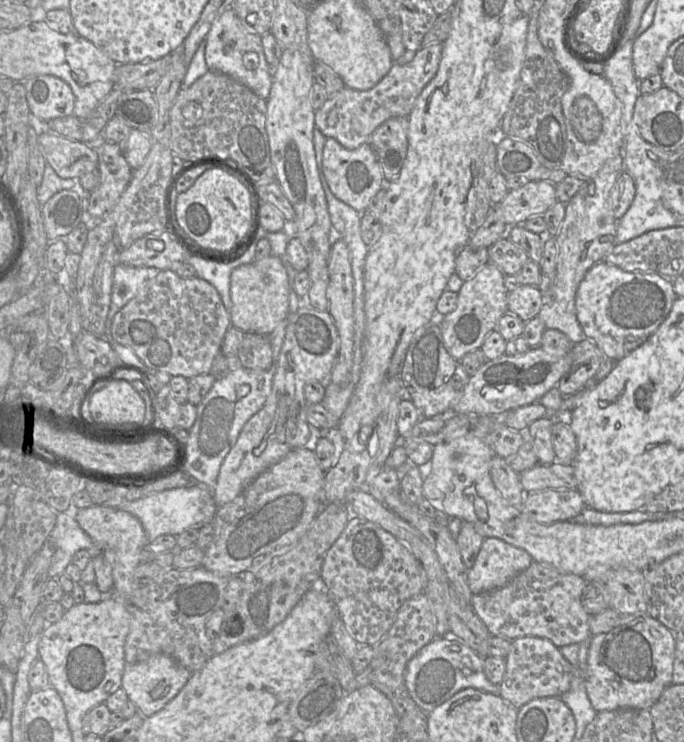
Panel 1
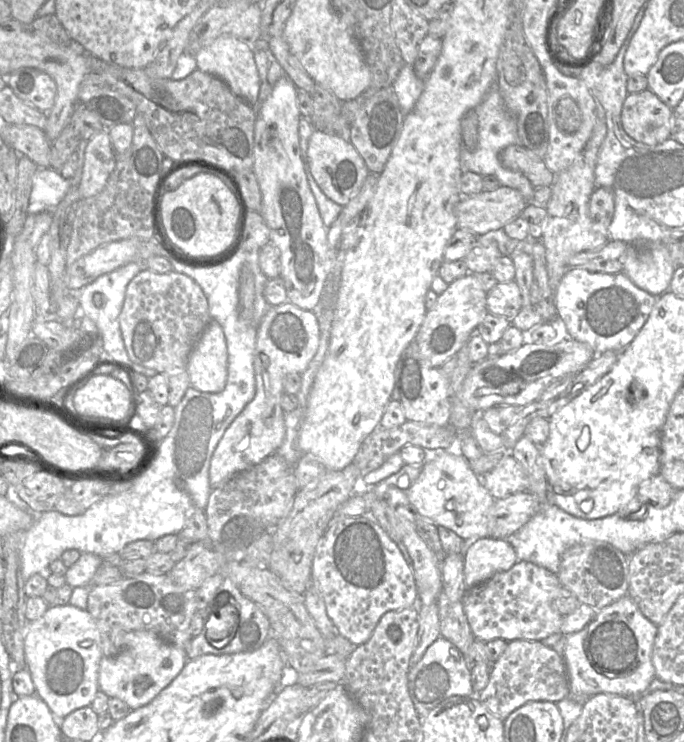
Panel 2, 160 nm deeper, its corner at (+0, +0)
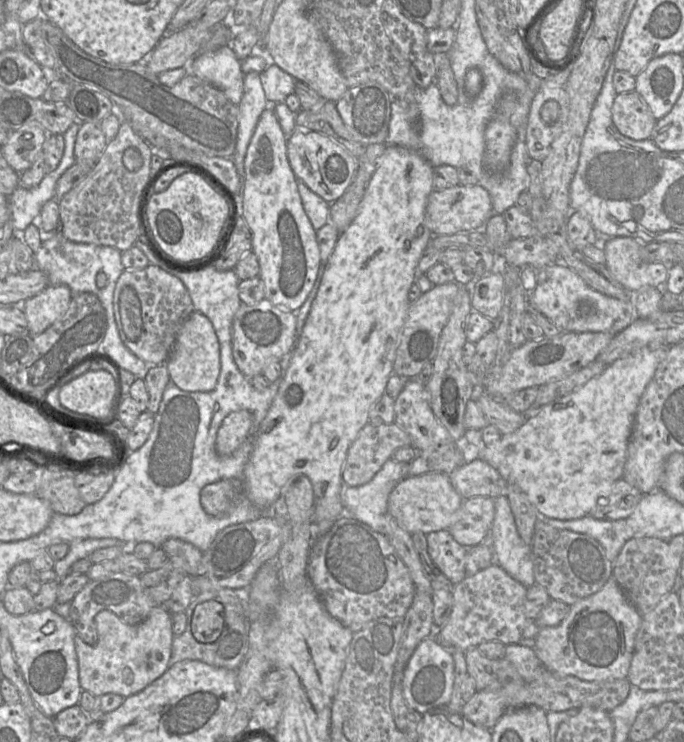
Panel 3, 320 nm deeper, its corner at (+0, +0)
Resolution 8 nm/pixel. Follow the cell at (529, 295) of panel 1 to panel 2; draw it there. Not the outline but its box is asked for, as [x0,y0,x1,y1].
[486,282,522,320]

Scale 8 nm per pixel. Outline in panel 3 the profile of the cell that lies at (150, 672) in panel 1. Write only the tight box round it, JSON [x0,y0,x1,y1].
[75,606,172,698]

